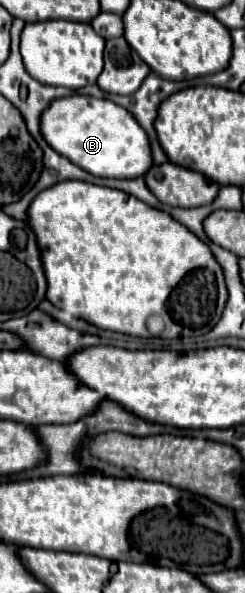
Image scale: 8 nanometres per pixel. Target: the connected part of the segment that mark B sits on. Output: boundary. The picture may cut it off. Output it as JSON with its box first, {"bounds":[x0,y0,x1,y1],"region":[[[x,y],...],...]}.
{"bounds":[41,95,153,177],"region":[[[85,95],[55,99],[41,115],[41,131],[57,153],[63,153],[69,161],[97,177],[143,177],[153,163],[149,137],[143,127],[125,107],[109,99]]]}

